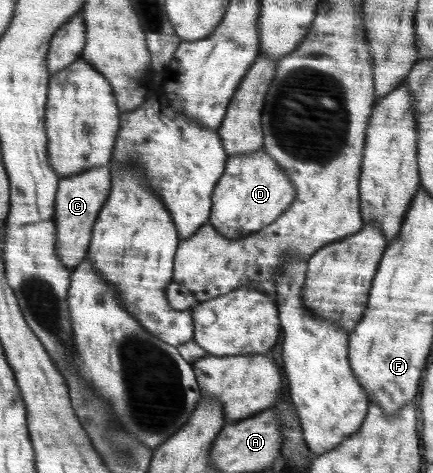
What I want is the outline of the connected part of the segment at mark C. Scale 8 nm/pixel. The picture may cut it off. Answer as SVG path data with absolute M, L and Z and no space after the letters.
M107 166L90 168L87 171L61 179L61 188L57 196L58 252L62 263L66 263L72 272L76 271L82 259L88 256L90 240L98 213L106 203L111 189L111 170Z

